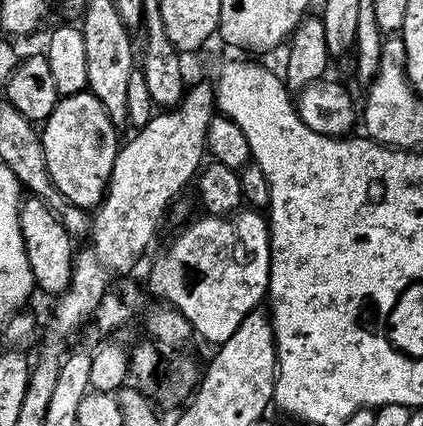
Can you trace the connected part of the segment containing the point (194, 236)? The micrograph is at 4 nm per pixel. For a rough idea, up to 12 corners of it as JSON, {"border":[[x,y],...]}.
{"border":[[258,210],[202,214],[150,288],[211,346],[270,286]]}

